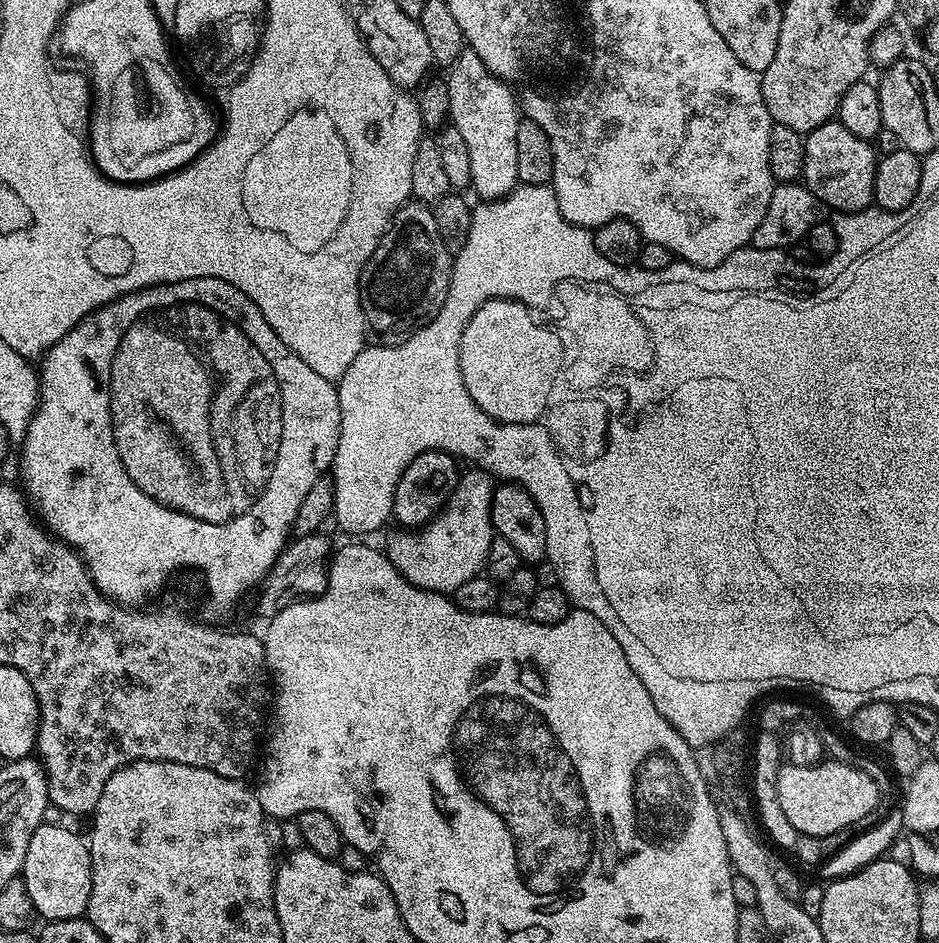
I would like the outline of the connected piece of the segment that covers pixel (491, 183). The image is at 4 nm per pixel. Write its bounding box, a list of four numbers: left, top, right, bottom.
[446,50,521,200]

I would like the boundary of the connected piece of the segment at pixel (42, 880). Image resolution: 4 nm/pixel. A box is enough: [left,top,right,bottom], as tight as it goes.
[22,824,92,921]

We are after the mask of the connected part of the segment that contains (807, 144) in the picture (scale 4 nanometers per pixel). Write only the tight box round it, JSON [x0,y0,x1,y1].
[802,118,878,212]

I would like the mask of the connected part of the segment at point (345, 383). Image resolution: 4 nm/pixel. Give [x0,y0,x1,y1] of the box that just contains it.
[330,313,500,532]

